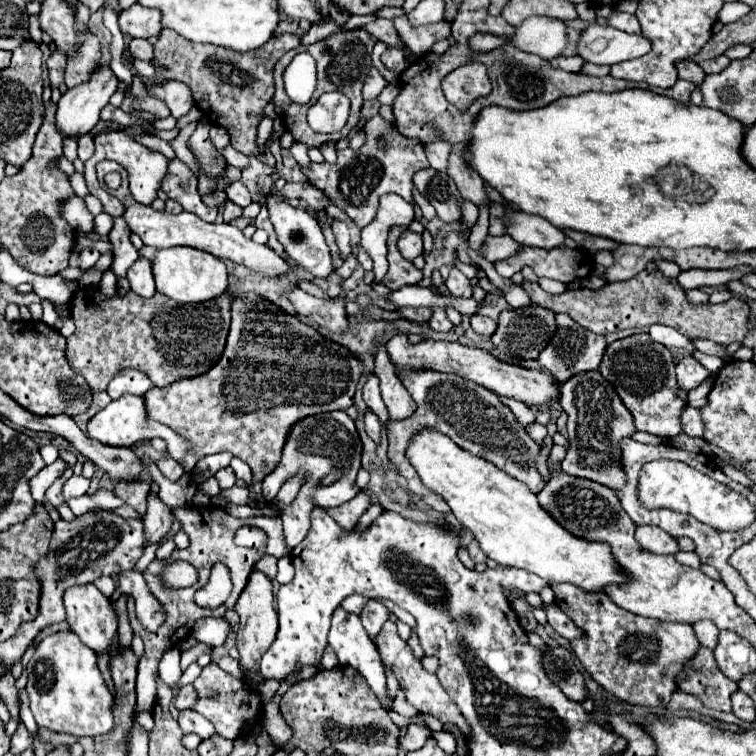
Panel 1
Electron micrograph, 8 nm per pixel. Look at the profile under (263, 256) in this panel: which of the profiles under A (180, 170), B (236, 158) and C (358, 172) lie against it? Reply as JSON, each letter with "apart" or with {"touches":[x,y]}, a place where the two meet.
{"A":{"touches":[197,216]},"B":"apart","C":"apart"}

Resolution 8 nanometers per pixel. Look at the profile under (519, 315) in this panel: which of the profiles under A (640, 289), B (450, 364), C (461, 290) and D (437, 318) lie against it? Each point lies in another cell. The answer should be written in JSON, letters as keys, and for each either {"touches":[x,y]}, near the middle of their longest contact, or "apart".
{"A":{"touches":[544,307]},"B":{"touches":[500,357]},"C":"apart","D":"apart"}

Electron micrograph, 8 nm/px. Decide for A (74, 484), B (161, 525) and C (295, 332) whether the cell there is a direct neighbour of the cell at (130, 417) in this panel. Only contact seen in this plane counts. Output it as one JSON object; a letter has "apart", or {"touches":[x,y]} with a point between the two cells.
{"A":"apart","B":"apart","C":{"touches":[169,427]}}

